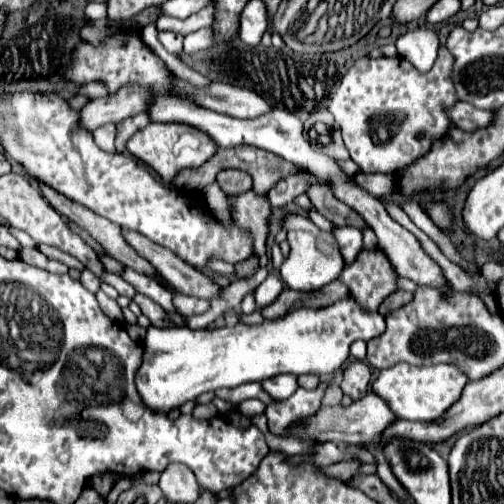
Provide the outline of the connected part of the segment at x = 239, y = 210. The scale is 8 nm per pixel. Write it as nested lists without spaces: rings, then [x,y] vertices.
[[[245,191],[235,197],[235,219],[243,223],[243,227],[251,227],[255,231],[255,255],[261,257],[267,251],[267,235],[269,235],[269,219],[271,205],[267,195]]]

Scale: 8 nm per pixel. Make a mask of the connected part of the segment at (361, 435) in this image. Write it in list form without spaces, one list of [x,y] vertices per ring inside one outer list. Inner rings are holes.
[[[373,391],[367,392],[367,395],[361,399],[361,401],[355,401],[351,403],[349,407],[323,407],[317,415],[313,415],[311,419],[305,421],[305,427],[303,423],[297,423],[291,433],[295,437],[301,437],[301,439],[313,439],[317,443],[327,443],[327,441],[333,441],[333,443],[339,443],[339,441],[345,441],[345,443],[353,443],[353,445],[363,445],[369,453],[373,453],[375,461],[377,461],[377,473],[381,475],[383,483],[399,497],[399,499],[409,499],[407,491],[403,489],[401,483],[397,483],[395,475],[391,473],[389,469],[389,463],[383,455],[383,451],[379,451],[379,441],[381,441],[381,435],[383,431],[395,421],[395,413],[389,409],[387,401],[381,399],[377,393]]]

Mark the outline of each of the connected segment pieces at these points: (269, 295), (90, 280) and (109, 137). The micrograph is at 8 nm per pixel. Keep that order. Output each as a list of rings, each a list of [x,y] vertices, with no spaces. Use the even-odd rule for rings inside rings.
[[[269,275],[269,277],[267,277],[267,279],[265,279],[257,289],[255,289],[257,309],[261,309],[261,307],[265,307],[265,305],[273,303],[273,301],[279,297],[281,289],[283,289],[281,279],[279,279],[279,277],[275,277],[275,275]]]
[[[85,269],[85,271],[81,273],[81,283],[83,283],[83,287],[89,289],[91,293],[97,293],[97,291],[99,291],[99,285],[101,285],[99,277],[93,275],[89,269]]]
[[[109,123],[109,125],[101,125],[93,131],[93,137],[95,137],[95,143],[107,151],[107,153],[115,153],[115,123]]]

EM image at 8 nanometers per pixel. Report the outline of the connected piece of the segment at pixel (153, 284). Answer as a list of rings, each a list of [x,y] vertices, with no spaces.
[[[123,269],[123,271],[119,273],[119,277],[123,277],[127,283],[131,283],[131,285],[137,289],[137,293],[143,293],[143,295],[147,295],[149,299],[153,299],[155,303],[159,303],[165,311],[173,311],[173,313],[175,313],[173,303],[171,303],[171,297],[173,297],[173,295],[171,295],[163,285],[159,285],[157,281],[145,277],[145,275],[141,275],[141,273],[133,271],[133,269]]]

